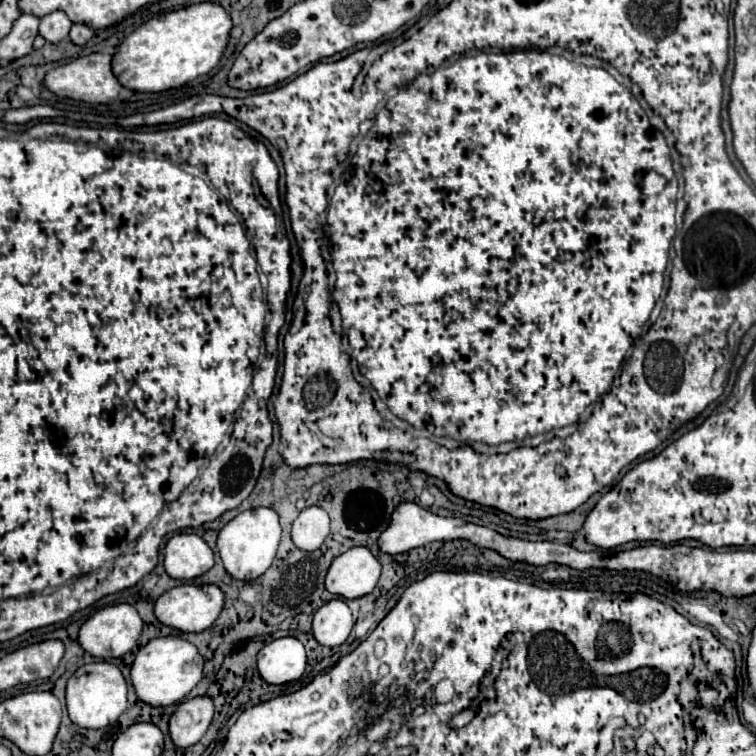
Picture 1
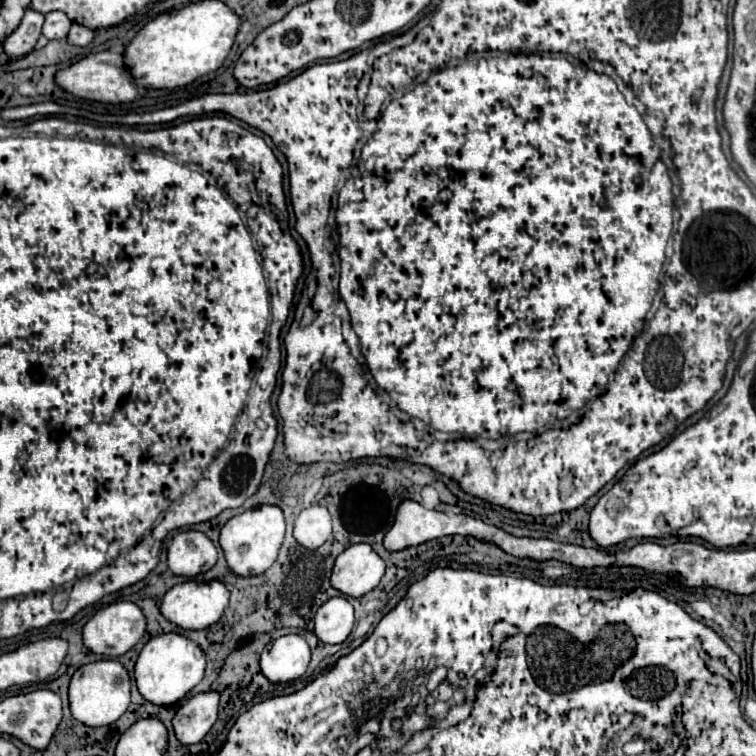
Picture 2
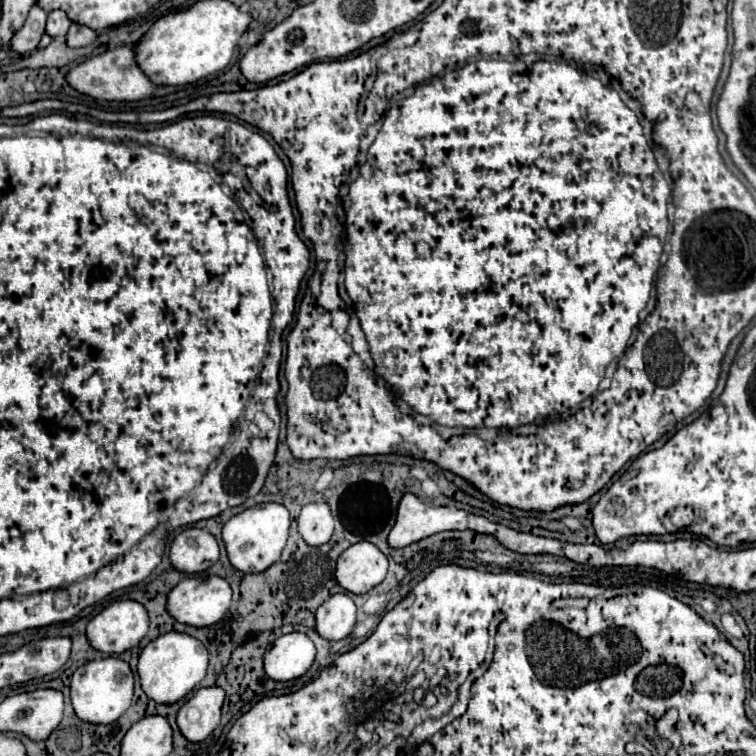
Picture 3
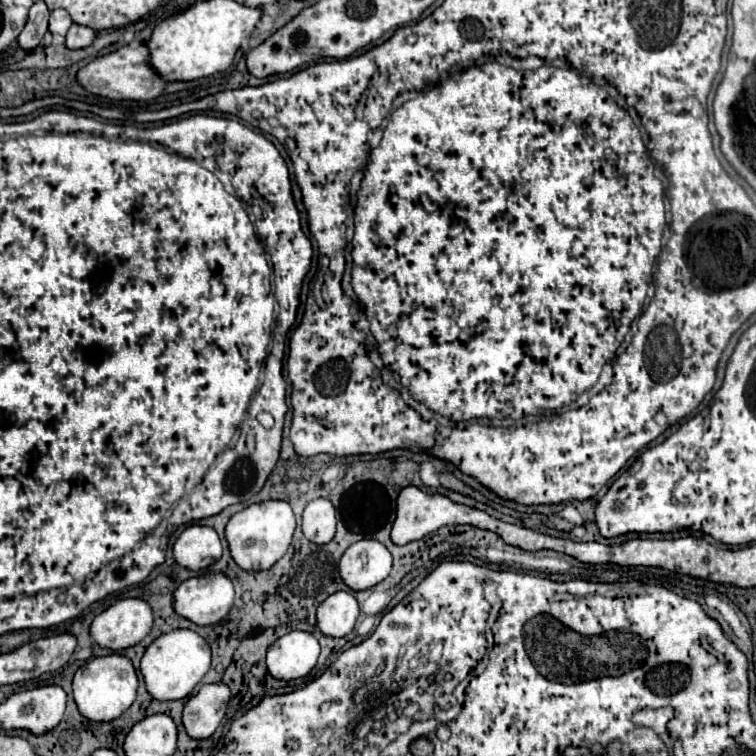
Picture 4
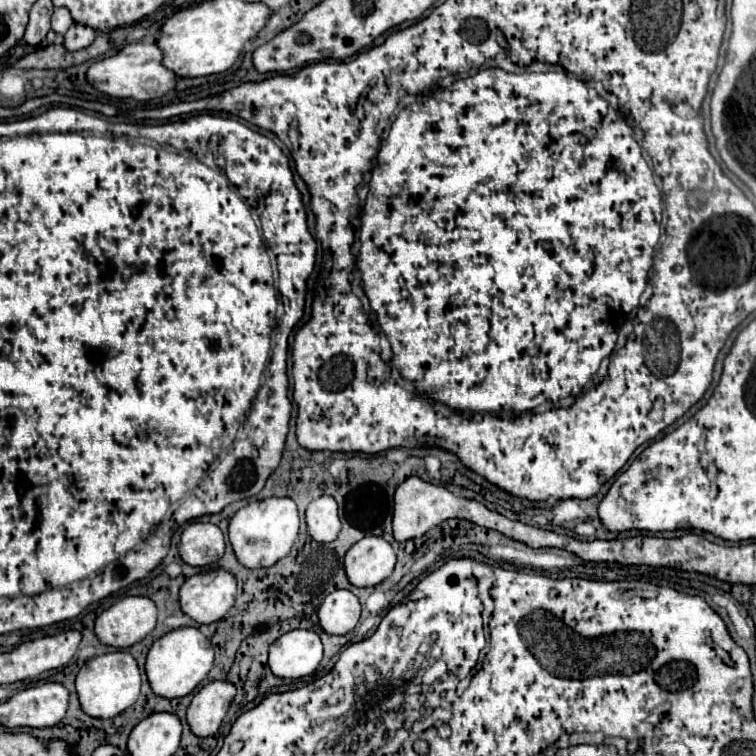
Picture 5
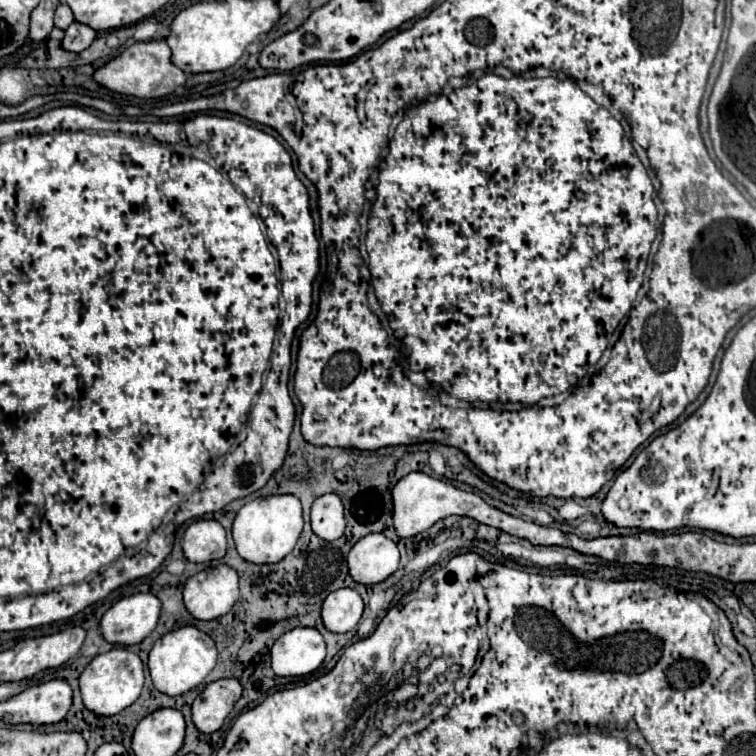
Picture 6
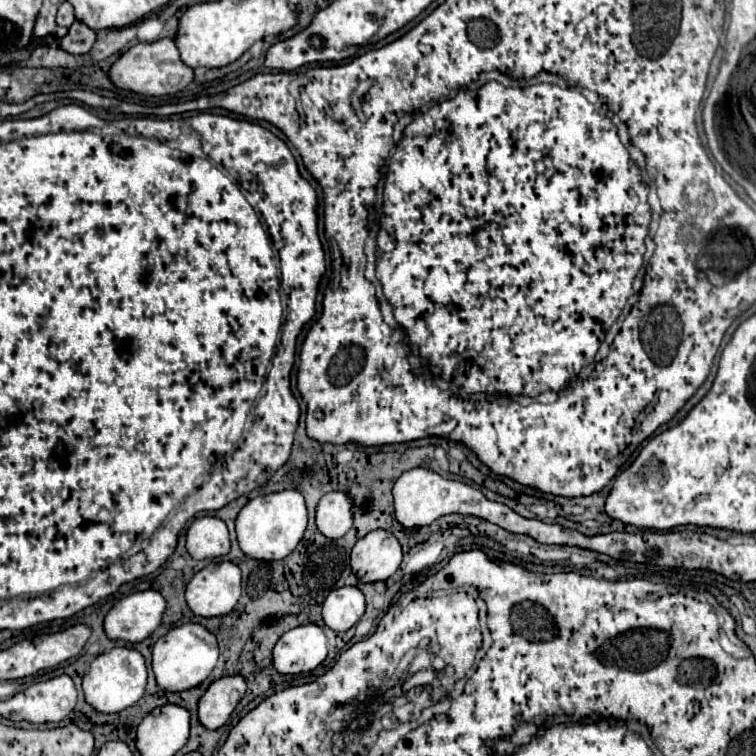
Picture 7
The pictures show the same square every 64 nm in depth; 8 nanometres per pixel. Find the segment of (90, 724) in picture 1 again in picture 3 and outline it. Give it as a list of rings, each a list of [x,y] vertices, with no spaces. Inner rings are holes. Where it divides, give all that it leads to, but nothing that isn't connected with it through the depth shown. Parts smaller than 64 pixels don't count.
[[[102,658],[102,660],[92,660],[80,666],[72,674],[72,706],[76,710],[76,716],[80,720],[86,720],[90,724],[112,724],[116,722],[130,706],[132,696],[134,696],[134,674],[122,658]]]

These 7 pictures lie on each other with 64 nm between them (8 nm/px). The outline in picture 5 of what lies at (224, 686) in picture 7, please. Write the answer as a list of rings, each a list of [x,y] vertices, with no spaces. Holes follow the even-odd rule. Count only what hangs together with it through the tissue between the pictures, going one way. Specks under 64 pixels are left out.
[[[228,680],[208,682],[188,706],[188,724],[196,736],[212,736],[220,728],[236,696],[236,686]]]

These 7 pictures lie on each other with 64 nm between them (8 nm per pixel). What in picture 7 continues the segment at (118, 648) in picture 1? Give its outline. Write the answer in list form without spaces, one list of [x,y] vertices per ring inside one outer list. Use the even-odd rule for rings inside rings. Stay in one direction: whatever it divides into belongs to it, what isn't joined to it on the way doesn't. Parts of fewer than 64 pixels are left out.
[[[144,590],[120,600],[106,616],[104,630],[110,640],[142,642],[162,622],[166,612],[166,600],[156,590]]]

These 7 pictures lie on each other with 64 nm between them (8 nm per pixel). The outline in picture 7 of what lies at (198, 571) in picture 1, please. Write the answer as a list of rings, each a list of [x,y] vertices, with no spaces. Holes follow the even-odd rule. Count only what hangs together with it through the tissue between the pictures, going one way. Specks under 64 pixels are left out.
[[[214,516],[196,518],[186,532],[186,548],[196,560],[226,556],[230,552],[230,534],[224,520]]]

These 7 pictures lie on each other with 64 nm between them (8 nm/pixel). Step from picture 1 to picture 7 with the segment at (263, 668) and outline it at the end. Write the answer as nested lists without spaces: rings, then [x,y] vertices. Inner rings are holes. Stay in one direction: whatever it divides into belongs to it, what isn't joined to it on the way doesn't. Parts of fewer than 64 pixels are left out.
[[[304,624],[288,630],[274,646],[274,668],[280,674],[310,672],[324,662],[328,640],[320,626]]]

